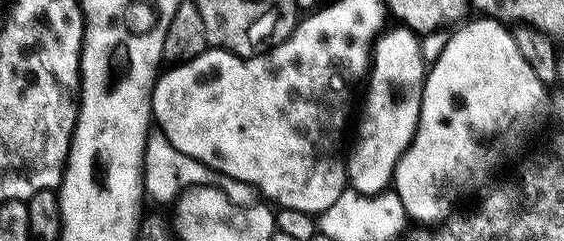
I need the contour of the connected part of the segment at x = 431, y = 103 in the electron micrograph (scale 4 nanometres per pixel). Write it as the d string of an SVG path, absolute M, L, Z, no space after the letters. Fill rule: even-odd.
M478 17L475 23L466 21L461 24L447 38L444 49L440 52L439 57L434 62L429 64L425 80L422 85L422 108L420 109L420 117L418 118L418 127L414 131L412 141L407 145L406 151L398 159L398 164L394 170L394 178L392 180L392 190L399 195L400 201L403 202L403 207L406 210L407 216L411 220L419 219L417 222L422 225L434 225L439 221L447 218L451 214L450 202L453 199L458 199L461 195L466 195L469 191L474 191L494 170L498 167L498 162L505 157L510 151L510 146L525 133L530 127L530 122L534 119L534 114L541 109L542 106L547 106L548 91L546 95L547 84L533 71L532 65L525 59L524 54L520 53L517 47L513 34L501 22L494 18Z

